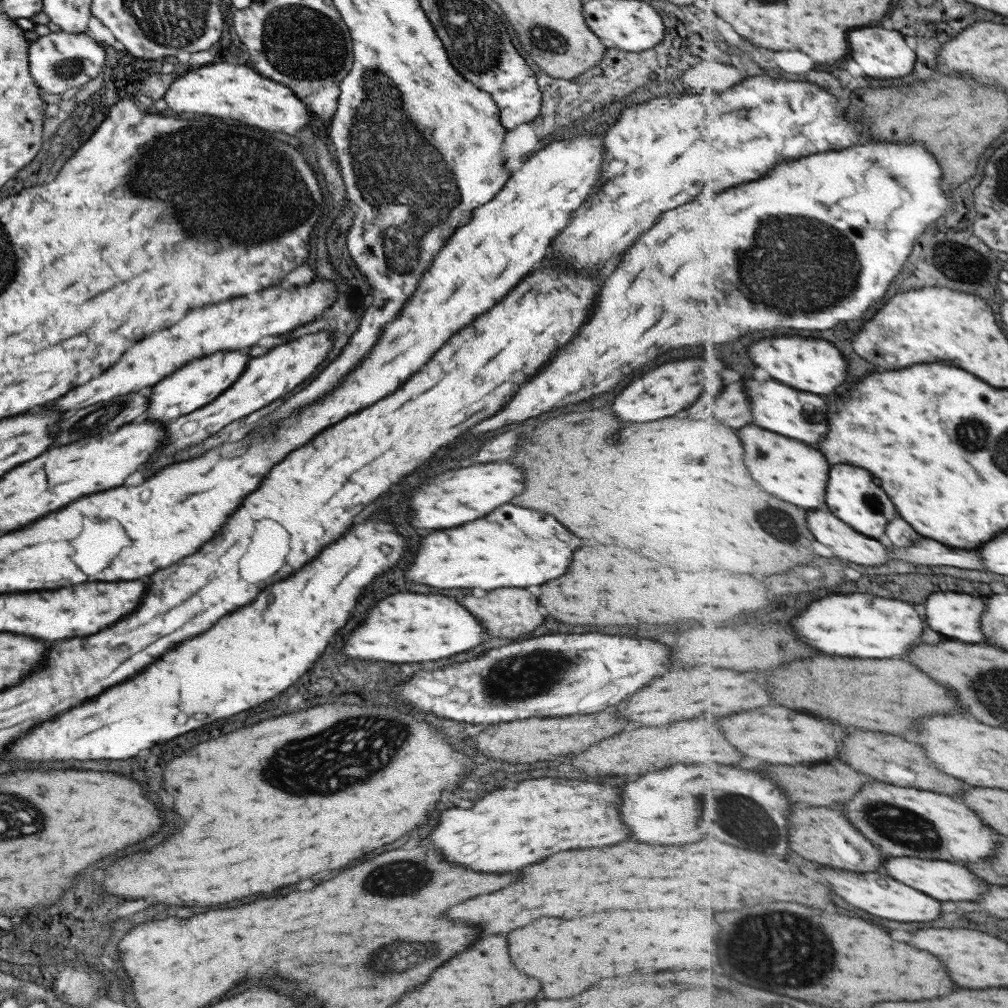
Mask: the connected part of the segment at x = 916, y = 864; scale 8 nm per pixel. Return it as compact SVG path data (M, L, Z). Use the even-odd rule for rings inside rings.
M891 858L885 862L885 870L895 880L901 880L903 884L909 884L913 888L921 888L921 892L937 898L937 900L977 900L981 892L985 892L985 882L975 876L969 868L957 866L945 860L919 860L919 858Z

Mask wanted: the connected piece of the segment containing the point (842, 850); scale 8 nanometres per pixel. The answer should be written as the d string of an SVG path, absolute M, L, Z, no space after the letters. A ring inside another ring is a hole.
M793 806L793 832L789 836L791 848L805 856L807 860L831 864L835 868L853 870L853 872L869 872L877 870L883 862L883 854L853 826L843 814L831 808L799 808ZM827 850L827 852L821 852Z

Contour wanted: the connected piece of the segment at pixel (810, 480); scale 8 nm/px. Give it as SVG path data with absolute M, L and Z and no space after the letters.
M745 426L739 432L741 440L745 440L745 464L749 464L749 472L753 472L753 478L765 492L801 508L819 508L825 504L831 466L819 450L759 426Z

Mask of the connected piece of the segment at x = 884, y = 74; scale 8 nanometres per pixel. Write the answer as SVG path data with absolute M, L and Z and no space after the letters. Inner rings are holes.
M861 28L851 32L851 50L853 58L863 66L865 74L877 76L877 78L899 78L913 72L913 66L917 62L915 50L907 44L905 36L897 30L885 30L885 28Z

